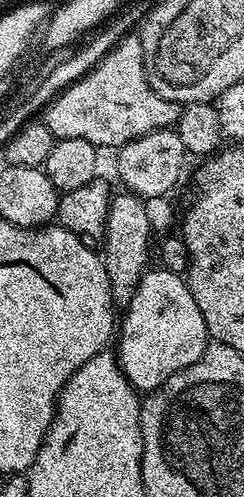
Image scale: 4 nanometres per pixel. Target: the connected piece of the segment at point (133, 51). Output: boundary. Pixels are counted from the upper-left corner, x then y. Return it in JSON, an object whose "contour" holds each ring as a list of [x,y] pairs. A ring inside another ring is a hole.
{"contour":[[[129,33],[83,78],[69,84],[48,103],[42,122],[56,139],[85,139],[98,149],[119,149],[146,133],[175,128],[180,109],[181,104],[166,101],[150,89],[142,41],[139,34]]]}

